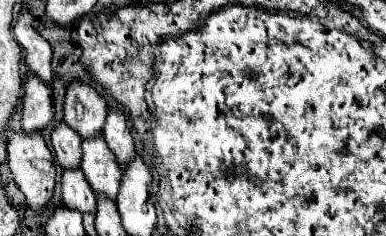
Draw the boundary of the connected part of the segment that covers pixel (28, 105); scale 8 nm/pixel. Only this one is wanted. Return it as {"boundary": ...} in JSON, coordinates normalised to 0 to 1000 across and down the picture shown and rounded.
{"boundary":[[[83,301],[62,318],[62,403],[57,403],[57,547],[88,564],[114,547],[140,496],[135,369],[109,335],[93,335]]]}

